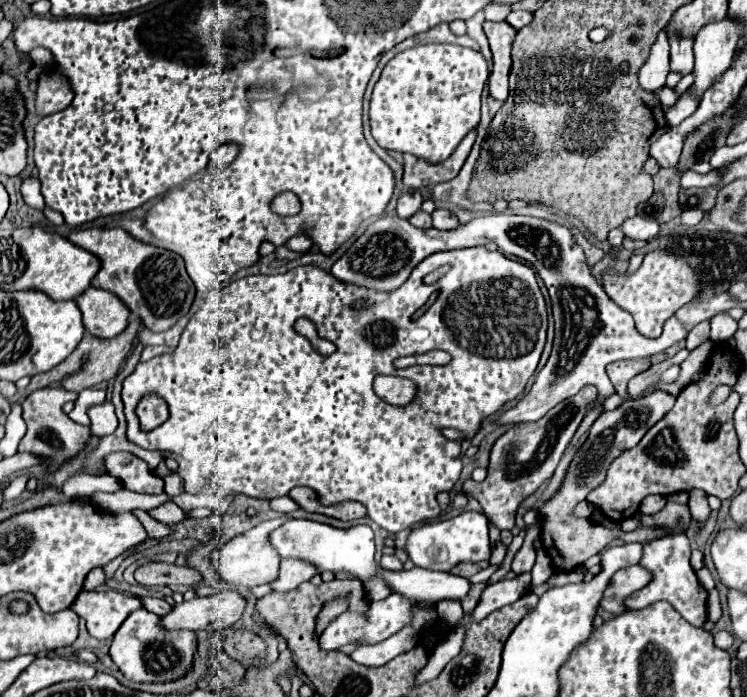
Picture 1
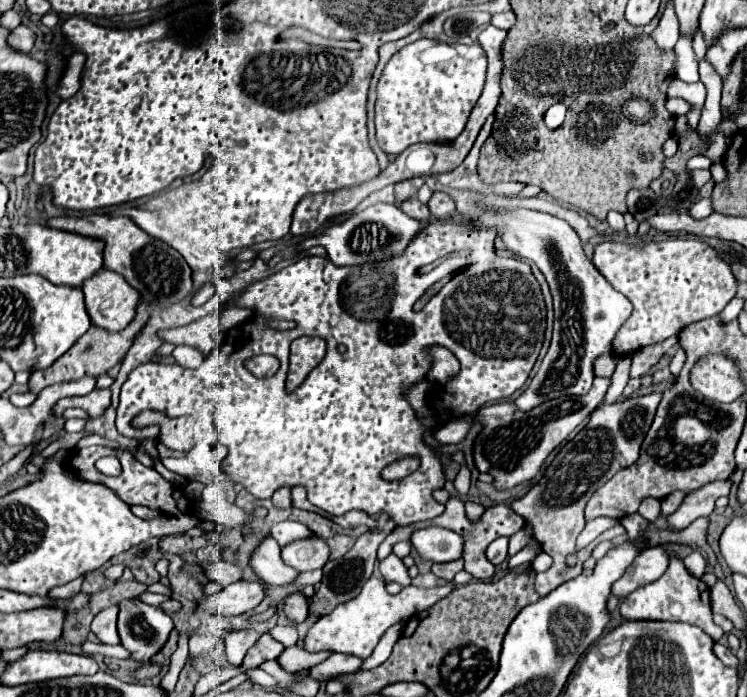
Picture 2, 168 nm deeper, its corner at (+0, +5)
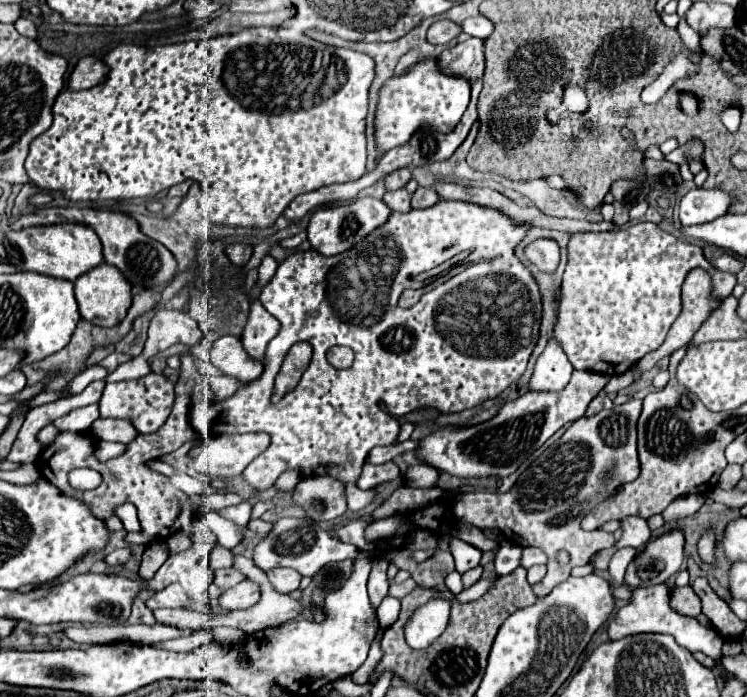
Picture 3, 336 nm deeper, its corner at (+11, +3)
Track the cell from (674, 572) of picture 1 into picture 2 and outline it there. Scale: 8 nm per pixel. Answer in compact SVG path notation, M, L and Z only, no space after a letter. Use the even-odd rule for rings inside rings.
M676 556L670 558L670 566L662 578L658 578L652 584L640 586L632 594L626 596L626 600L620 604L620 614L624 620L670 620L670 622L688 622L698 628L702 628L714 642L718 642L724 634L720 626L712 622L712 610L710 610L710 590L708 586L694 578L686 568L684 562Z

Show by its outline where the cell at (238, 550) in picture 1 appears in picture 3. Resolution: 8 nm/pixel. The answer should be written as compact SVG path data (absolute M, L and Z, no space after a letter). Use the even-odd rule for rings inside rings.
M277 568L277 570L267 570L267 578L273 584L273 588L281 594L289 594L299 588L301 574L293 568Z

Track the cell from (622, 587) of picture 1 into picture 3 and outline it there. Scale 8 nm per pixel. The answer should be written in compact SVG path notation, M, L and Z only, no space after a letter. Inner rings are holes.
M671 530L659 538L653 538L645 550L641 550L629 564L625 584L629 588L655 586L667 582L683 562L683 534Z

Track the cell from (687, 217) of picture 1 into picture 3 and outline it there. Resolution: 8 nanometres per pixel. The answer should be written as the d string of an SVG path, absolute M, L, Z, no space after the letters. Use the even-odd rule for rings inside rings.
M703 188L689 190L679 202L681 224L693 226L693 224L711 222L727 214L729 204L731 204L731 198L723 190L703 190Z

